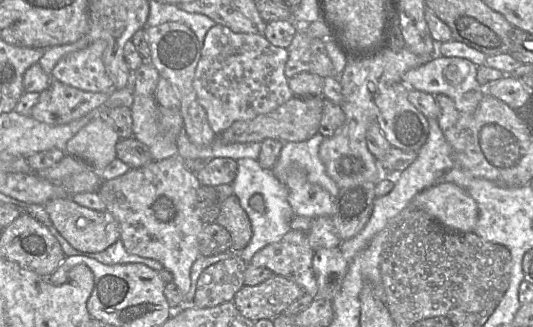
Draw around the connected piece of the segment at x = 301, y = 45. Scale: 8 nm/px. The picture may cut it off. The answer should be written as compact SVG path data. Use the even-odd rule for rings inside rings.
M295 22L298 29L287 47L285 76L289 79L300 72L310 72L322 78L334 76L334 66L324 43L309 36L304 28L311 22Z

